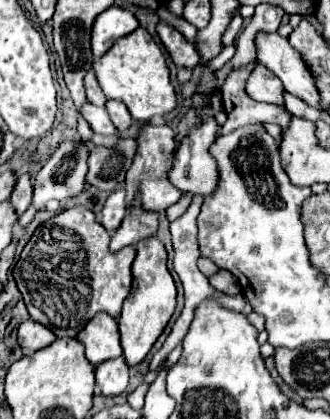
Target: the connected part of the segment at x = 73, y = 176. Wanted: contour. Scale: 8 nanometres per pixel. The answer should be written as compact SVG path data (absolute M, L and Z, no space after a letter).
M64 140L56 152L44 162L34 178L36 210L42 210L48 200L66 200L84 190L84 176L88 172L90 146L86 142Z

